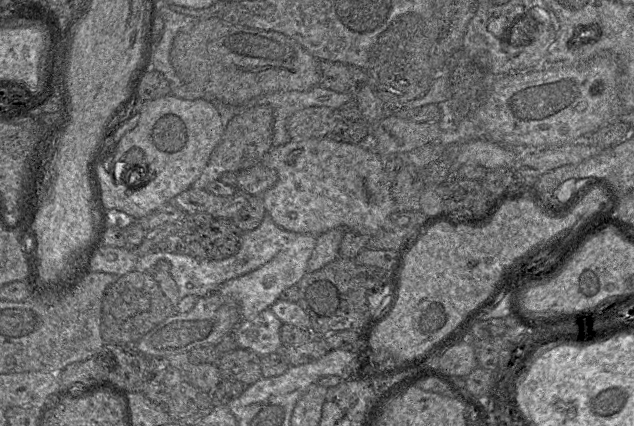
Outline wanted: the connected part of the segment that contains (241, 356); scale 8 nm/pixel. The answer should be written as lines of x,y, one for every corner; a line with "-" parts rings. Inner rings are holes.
237,348
224,353
217,366
222,379
251,385
262,378
261,356
252,350

